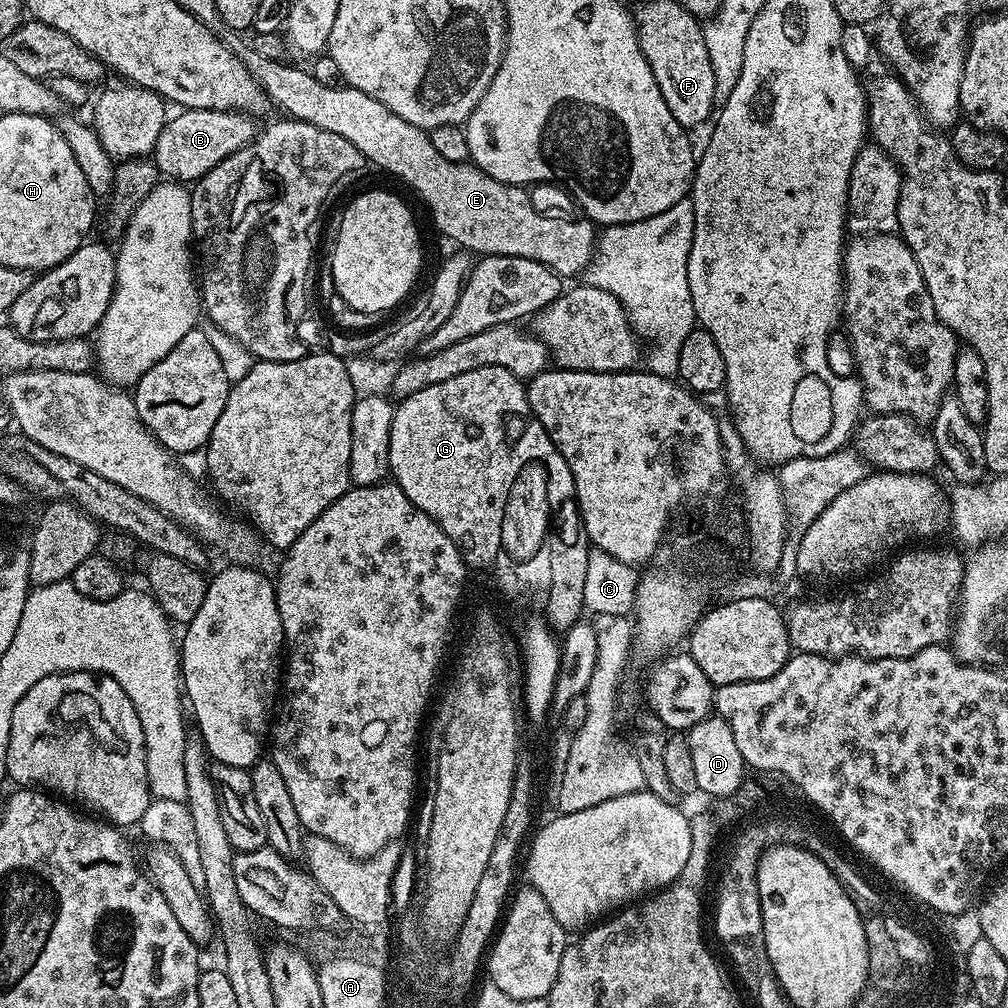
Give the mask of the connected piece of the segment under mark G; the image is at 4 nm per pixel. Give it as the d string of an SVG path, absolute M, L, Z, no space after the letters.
M482 366L478 370L466 370L466 374L458 374L454 378L446 378L446 382L438 382L434 386L426 386L414 394L403 397L395 405L390 426L390 446L388 447L388 467L391 479L406 494L406 498L417 502L423 496L432 496L427 507L430 512L440 512L440 516L448 516L448 524L452 524L452 516L460 516L460 510L474 503L472 496L484 497L486 494L510 494L516 484L528 472L538 470L543 485L542 490L560 504L555 516L556 532L564 532L568 528L568 536L560 536L552 548L560 548L564 556L560 556L560 572L556 572L556 588L552 588L552 613L547 622L553 629L567 630L581 619L580 611L585 611L583 590L585 589L587 558L590 541L584 532L580 519L580 509L576 507L576 485L574 476L570 474L568 460L554 446L546 430L532 413L529 393L525 385L510 370L502 366Z

